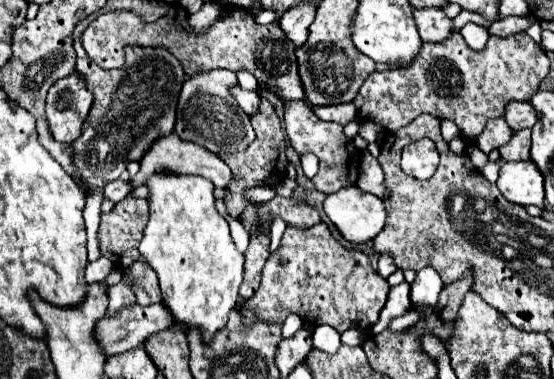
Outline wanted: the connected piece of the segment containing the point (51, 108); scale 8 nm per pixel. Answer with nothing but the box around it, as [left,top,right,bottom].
[46,72,92,142]

